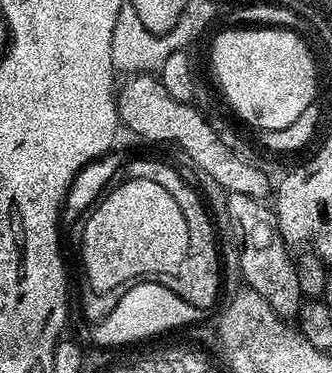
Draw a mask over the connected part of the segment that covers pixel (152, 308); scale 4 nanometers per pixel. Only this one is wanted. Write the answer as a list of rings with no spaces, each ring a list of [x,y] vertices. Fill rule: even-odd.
[[[144,280],[126,291],[114,310],[104,320],[93,323],[89,327],[90,336],[93,342],[100,346],[118,346],[136,342],[162,332],[166,334],[180,330],[186,320],[198,318],[198,316],[202,316],[202,312],[198,312],[190,306],[186,308],[182,304],[180,295]]]

